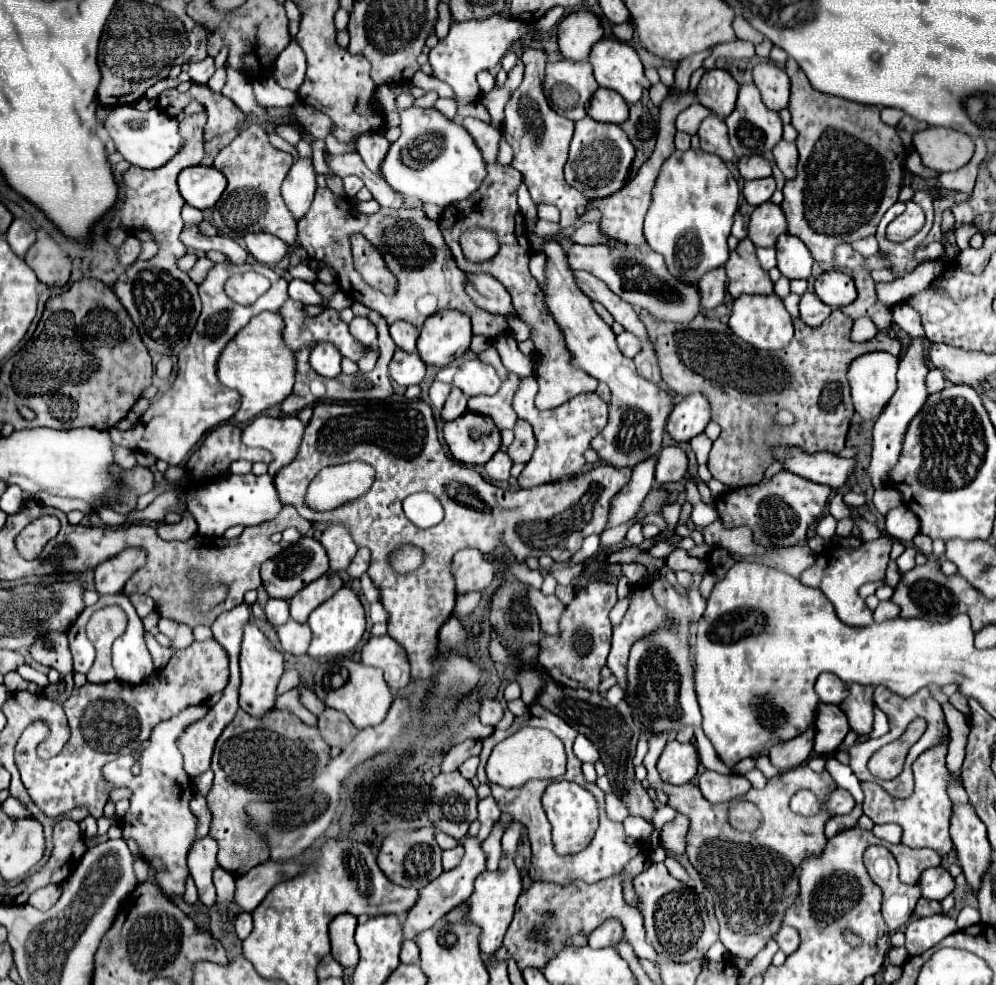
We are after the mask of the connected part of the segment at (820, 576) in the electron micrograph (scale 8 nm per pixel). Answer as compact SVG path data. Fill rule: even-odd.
M883 535L877 541L871 543L861 543L857 549L853 547L841 547L841 545L833 545L829 547L825 553L815 557L813 567L805 569L801 573L801 583L821 589L825 593L825 597L833 603L837 617L847 623L847 625L871 625L873 623L873 613L869 611L869 607L865 605L865 599L859 597L859 587L863 583L869 581L879 581L885 579L885 569L889 563L889 553L891 553L891 539L887 535Z

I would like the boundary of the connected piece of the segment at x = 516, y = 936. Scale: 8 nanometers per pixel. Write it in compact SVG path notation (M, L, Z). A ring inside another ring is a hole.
M603 879L595 885L577 883L577 887L557 887L553 883L535 881L527 891L523 891L515 905L515 917L507 929L503 945L509 957L517 961L519 969L537 967L543 969L549 955L555 955L561 943L575 933L591 933L601 927L607 919L619 919L623 923L625 938L631 943L641 959L657 960L657 953L646 941L643 916L637 909L629 907L621 893L621 879Z

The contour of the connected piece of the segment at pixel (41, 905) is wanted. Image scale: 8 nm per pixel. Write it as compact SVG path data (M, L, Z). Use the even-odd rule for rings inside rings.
M49 885L43 889L37 889L31 897L29 897L29 905L33 905L39 911L49 911L61 897L61 889L57 885Z

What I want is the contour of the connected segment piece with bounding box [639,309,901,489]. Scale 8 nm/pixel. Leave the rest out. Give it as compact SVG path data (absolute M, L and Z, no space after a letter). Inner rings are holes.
M639 309L639 319L645 323L649 341L655 347L663 381L679 395L699 391L709 399L713 407L713 421L721 427L721 435L713 443L707 465L711 475L731 489L757 485L763 479L765 469L771 463L775 463L773 455L777 447L797 447L809 455L817 451L839 453L845 447L845 435L853 415L849 383L845 379L849 363L855 357L871 351L887 351L891 355L899 355L901 351L899 341L895 337L889 337L887 333L877 333L871 341L865 343L853 343L849 339L853 321L845 317L839 309L833 309L833 313L819 327L805 325L799 317L793 319L795 337L791 339L789 347L777 351L777 359L757 359L757 351L751 349L745 341L737 339L737 335L733 335L725 323L721 323L719 319L711 319L703 313L697 313L689 323L675 323L675 321L661 321L653 317L649 311ZM783 375L787 375L789 379L787 383L783 383ZM779 409L789 409L797 417L797 423L787 431L773 431L773 415Z

